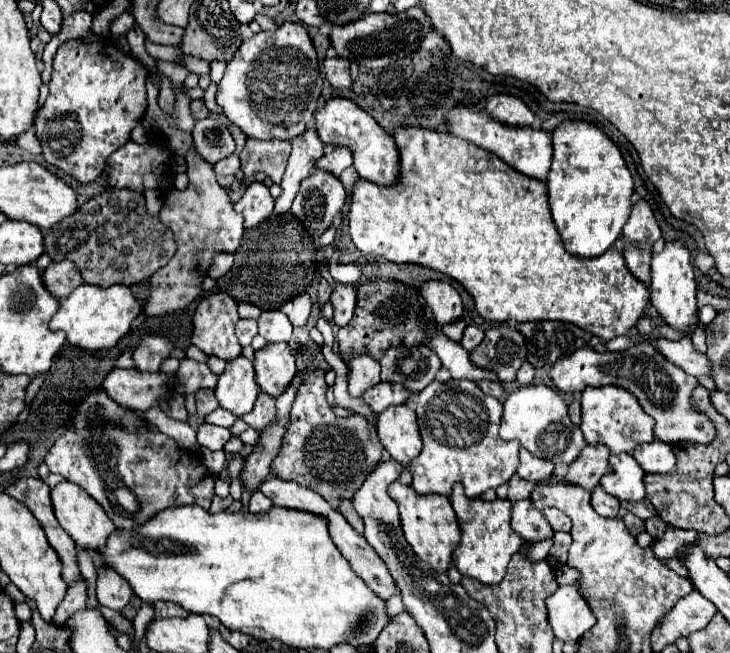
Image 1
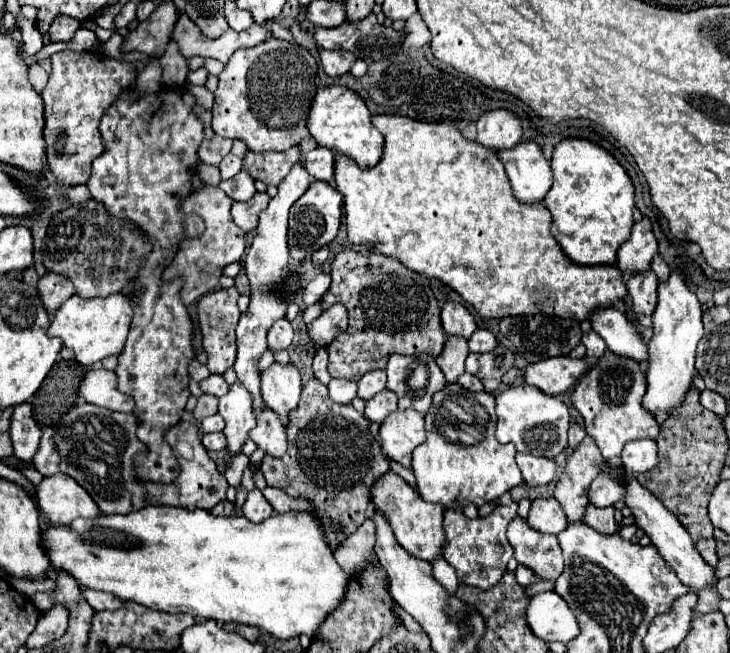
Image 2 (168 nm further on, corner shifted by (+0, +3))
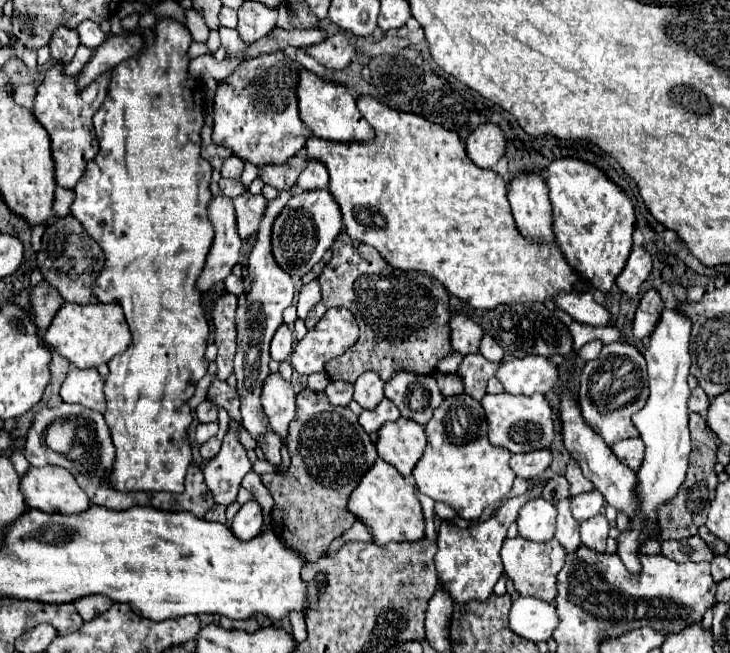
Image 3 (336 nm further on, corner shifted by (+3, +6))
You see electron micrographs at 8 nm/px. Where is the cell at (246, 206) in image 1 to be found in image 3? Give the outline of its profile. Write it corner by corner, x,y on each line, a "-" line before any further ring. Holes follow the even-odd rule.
244,192
238,198
234,198
240,238
248,238
250,234
256,234
258,222
262,218
262,206
266,206
266,198
262,194
254,196
250,192

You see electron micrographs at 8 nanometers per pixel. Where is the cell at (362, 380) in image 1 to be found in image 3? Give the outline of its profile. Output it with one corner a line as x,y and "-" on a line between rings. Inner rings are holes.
366,372
354,384
354,400
362,408
374,408
374,406
378,406
378,400
384,398
382,388
384,388
382,378
374,372

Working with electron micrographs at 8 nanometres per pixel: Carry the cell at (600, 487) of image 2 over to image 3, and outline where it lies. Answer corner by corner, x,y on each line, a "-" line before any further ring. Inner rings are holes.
594,488
590,492
582,492
582,494
574,496
570,508
574,512
574,518
578,522
582,522
586,518
592,518
592,516
600,514
602,508
604,508
604,504
606,504
606,498
602,494
598,494
598,490

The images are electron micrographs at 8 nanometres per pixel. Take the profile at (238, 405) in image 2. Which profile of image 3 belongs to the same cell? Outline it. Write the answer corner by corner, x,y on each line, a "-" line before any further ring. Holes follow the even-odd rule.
228,422
228,432
224,436
220,452
210,458
204,468
204,478
210,492
214,494
216,504
228,506
230,502
234,502
242,478
252,470
252,462
246,456
246,448
238,440
240,428
240,422

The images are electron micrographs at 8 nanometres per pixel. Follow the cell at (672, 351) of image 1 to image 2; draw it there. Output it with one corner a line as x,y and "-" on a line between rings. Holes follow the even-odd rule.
615,307
595,309
589,321
591,321
593,331
603,337
609,351
619,353
623,357
631,357
641,363
649,359
647,343
639,337
635,325
619,309

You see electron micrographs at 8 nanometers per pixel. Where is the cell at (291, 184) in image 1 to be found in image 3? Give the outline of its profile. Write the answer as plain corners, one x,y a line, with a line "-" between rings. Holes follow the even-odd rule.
296,188
290,190
280,190
278,196
274,200
268,200
266,208
264,208
264,216
256,234
256,244
250,252
248,258
248,272
250,272
250,282
252,288
246,296
246,306
238,308
236,312
236,332
238,332
238,350
236,350
236,358
234,358
234,374
238,378
238,394
240,394
240,412
242,412
242,426
254,436
258,438
260,434
264,434
268,430
268,418
262,410
260,404
260,390
262,384
266,380
266,376
270,374
268,370
268,362
270,362
270,354
268,354
268,346
270,340
274,336
274,332
278,330
278,326
282,324
282,312
290,306
292,296
294,296
294,284
288,272
284,272
278,262
274,260
272,254
272,226
274,220
278,218
280,210
286,206
286,202
294,196

